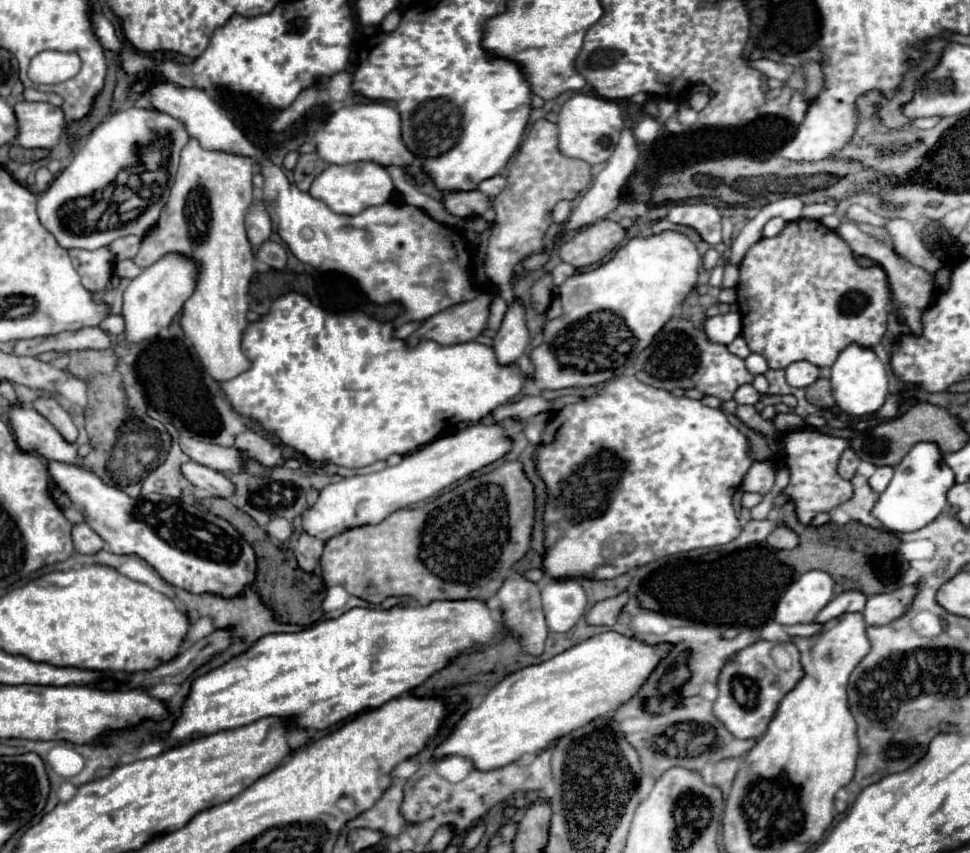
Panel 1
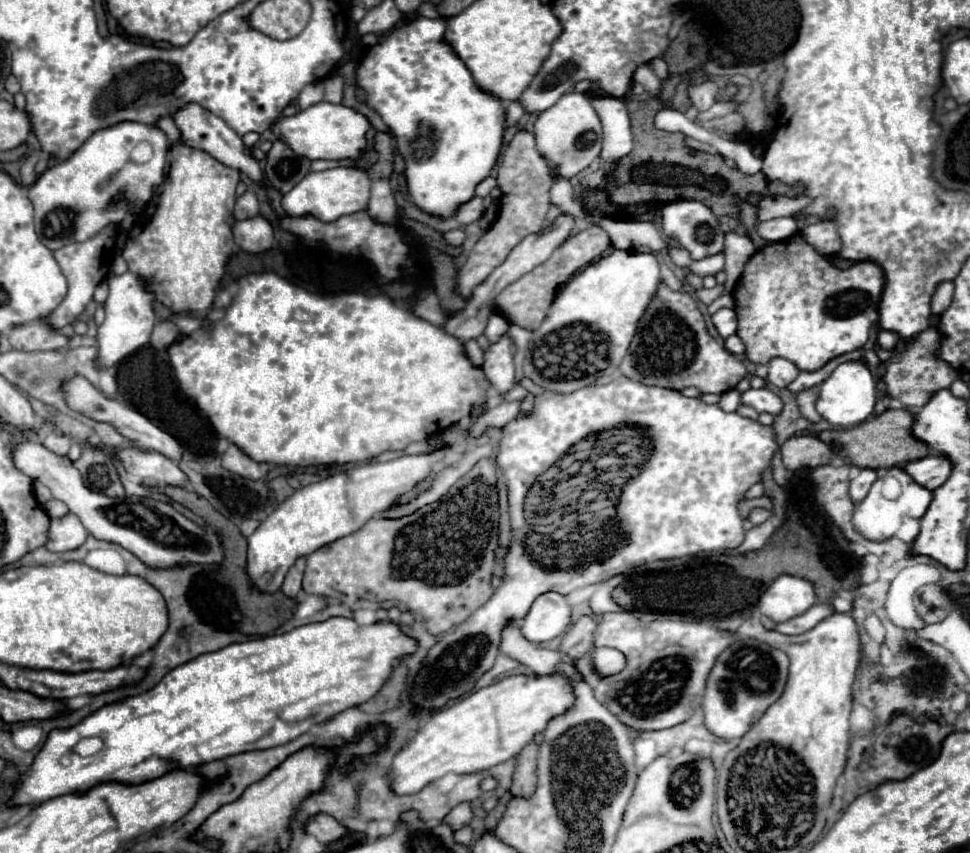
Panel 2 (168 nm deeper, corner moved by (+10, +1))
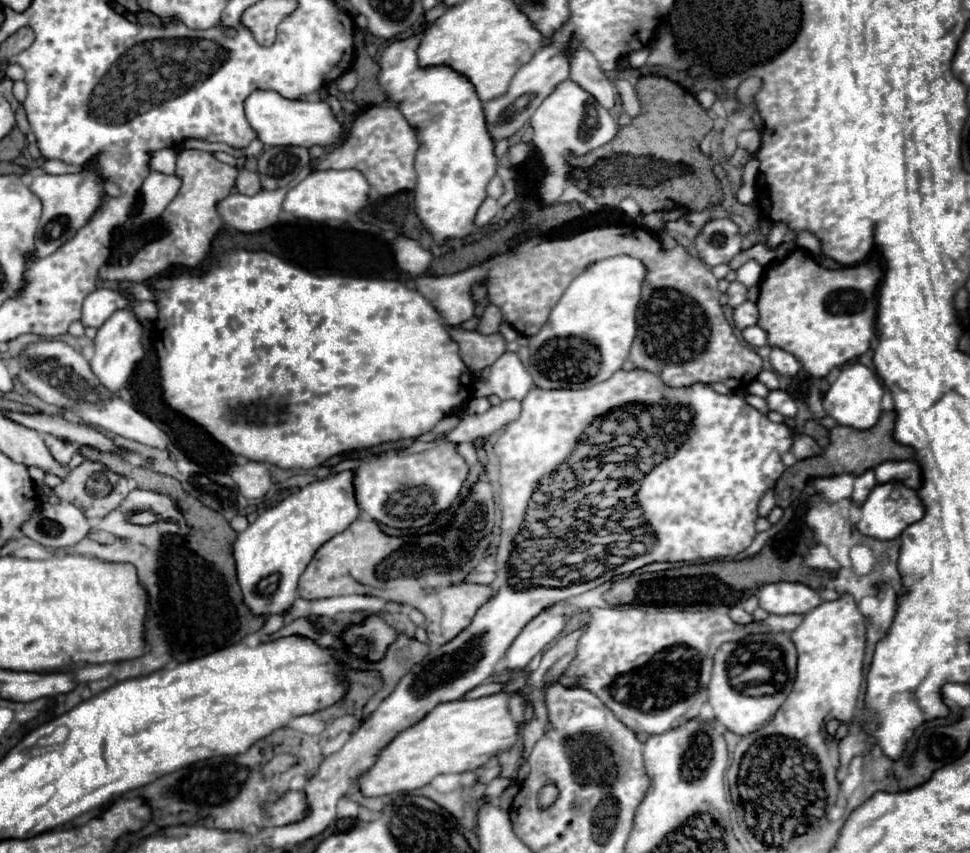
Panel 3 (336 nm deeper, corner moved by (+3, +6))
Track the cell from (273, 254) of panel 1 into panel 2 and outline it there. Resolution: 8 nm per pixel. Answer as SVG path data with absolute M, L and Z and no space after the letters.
M256 215L242 221L236 219L232 225L232 235L234 235L236 245L240 245L244 251L262 253L272 247L274 229L266 217Z

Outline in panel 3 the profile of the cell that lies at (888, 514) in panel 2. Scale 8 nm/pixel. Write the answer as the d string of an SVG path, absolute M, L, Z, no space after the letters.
M891 480L891 482L885 482L885 484L877 484L871 490L871 494L867 496L867 500L861 506L861 512L863 512L863 516L861 516L859 524L857 524L857 530L861 534L873 536L877 540L893 540L893 538L899 538L901 532L909 524L913 524L913 522L923 518L925 504L921 502L917 490L907 488L905 484L899 484L899 482L893 484L893 480Z

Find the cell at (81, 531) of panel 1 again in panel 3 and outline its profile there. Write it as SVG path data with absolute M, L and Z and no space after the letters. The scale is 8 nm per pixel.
M61 502L55 506L43 504L31 516L29 524L21 528L23 536L49 548L75 546L89 534L89 530L89 520L79 508L69 502Z

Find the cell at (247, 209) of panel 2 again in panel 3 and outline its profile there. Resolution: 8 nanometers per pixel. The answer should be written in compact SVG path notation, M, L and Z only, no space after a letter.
M239 170L239 178L237 178L237 190L239 194L245 194L245 196L255 196L257 192L261 192L261 182L259 182L259 176L255 172L249 172L249 170Z

